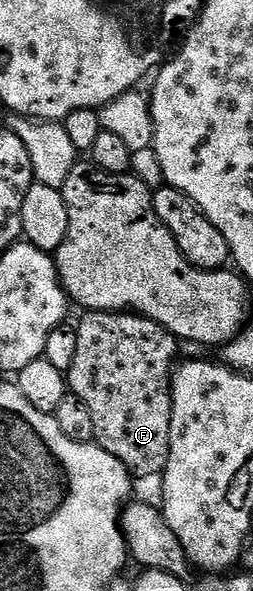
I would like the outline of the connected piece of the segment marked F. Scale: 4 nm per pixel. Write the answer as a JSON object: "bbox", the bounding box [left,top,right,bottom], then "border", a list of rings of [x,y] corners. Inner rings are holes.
{"bbox":[68,310,179,475],"border":[[[92,310],[81,316],[83,318],[76,322],[76,360],[68,371],[69,393],[80,396],[80,400],[88,404],[88,412],[92,412],[92,424],[96,428],[94,442],[97,446],[116,456],[116,460],[120,460],[120,464],[124,464],[131,475],[161,475],[168,464],[172,436],[170,384],[179,361],[179,339],[159,322],[146,318],[143,314]]]}

